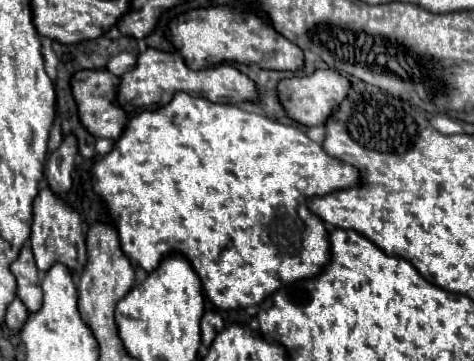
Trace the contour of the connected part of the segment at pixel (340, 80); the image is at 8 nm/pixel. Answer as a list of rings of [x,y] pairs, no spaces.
[[[315,70],[311,76],[283,78],[277,84],[279,102],[285,108],[287,116],[303,126],[323,126],[331,110],[337,108],[341,100],[347,96],[347,90],[349,90],[349,80],[337,74],[335,70]]]

